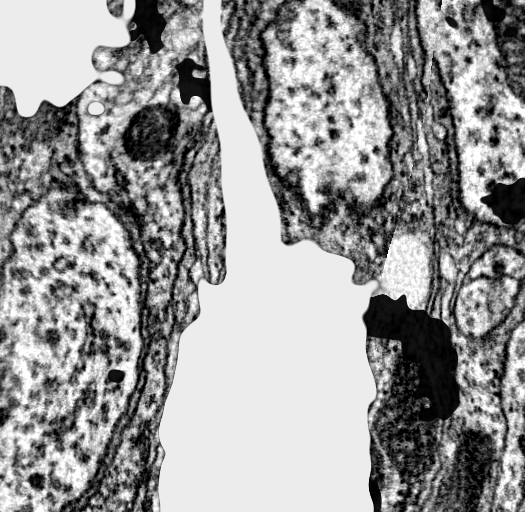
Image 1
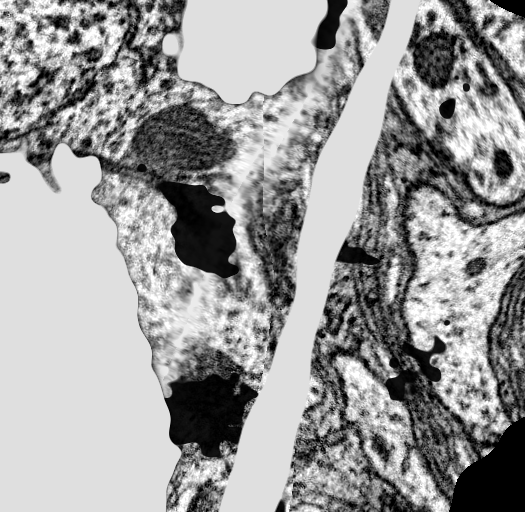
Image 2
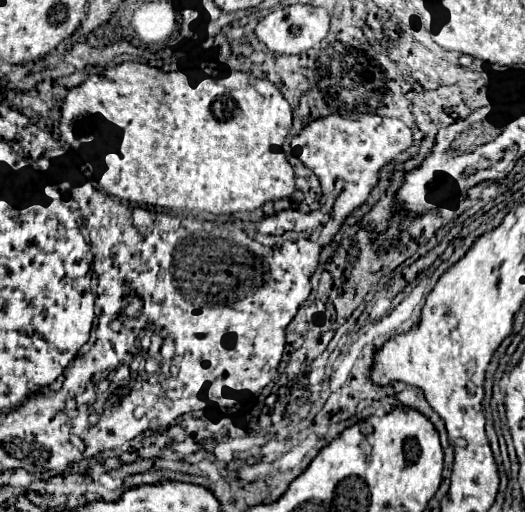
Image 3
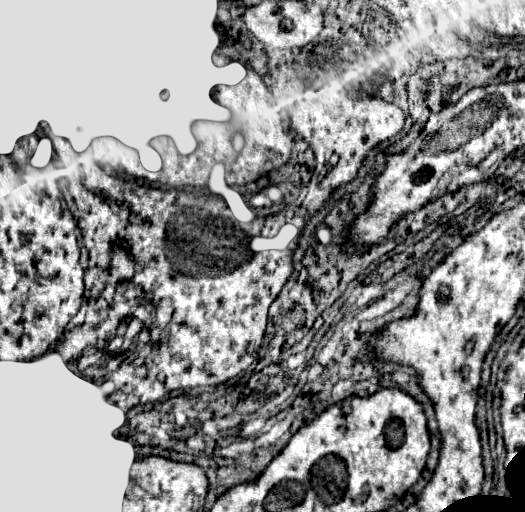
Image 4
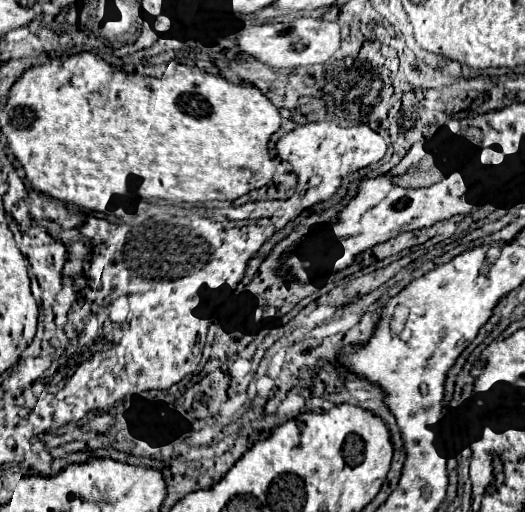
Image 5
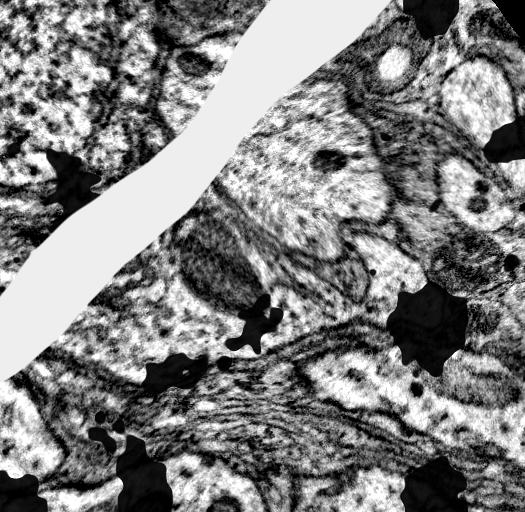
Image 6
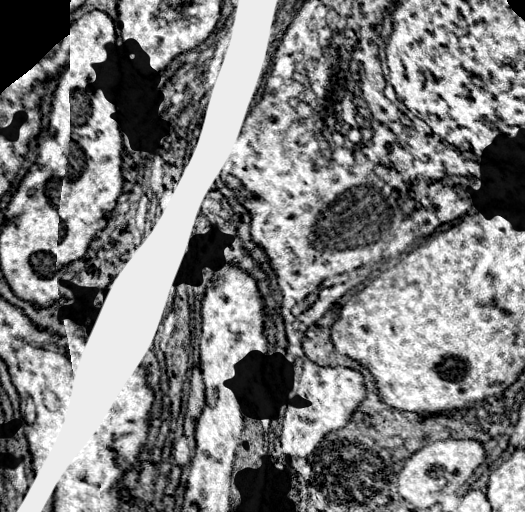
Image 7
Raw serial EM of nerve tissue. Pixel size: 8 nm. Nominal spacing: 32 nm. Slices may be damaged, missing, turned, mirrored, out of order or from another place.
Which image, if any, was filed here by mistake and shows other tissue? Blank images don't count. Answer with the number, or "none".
1

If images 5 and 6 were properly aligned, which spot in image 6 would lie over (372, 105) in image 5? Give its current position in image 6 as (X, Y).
(462, 286)

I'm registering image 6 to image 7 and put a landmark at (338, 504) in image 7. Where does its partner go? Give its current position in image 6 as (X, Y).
(496, 271)

